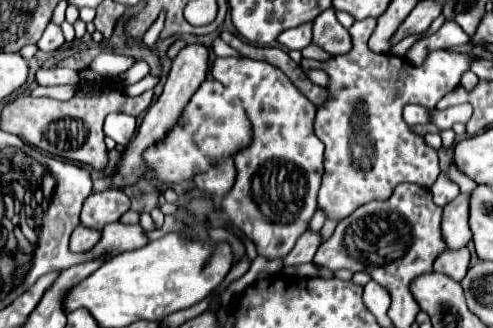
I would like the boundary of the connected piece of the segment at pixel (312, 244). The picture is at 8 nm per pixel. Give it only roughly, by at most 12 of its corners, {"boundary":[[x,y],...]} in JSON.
{"boundary":[[306,230],[294,250],[284,258],[286,266],[312,262],[322,244],[322,234]]}

